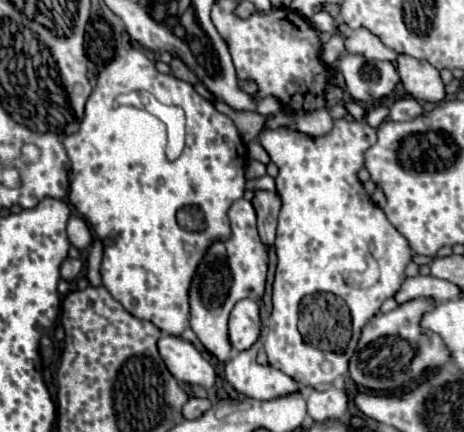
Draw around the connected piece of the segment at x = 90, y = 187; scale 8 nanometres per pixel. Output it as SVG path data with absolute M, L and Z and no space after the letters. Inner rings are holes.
M132 48L126 56L112 60L98 76L98 84L86 102L84 120L80 130L64 140L66 152L72 160L72 182L68 200L86 218L92 230L106 242L102 258L102 282L108 292L118 300L124 310L134 318L156 324L164 334L180 336L188 328L190 304L188 290L196 274L198 264L208 252L210 244L230 238L228 208L245 192L244 156L246 148L234 122L220 114L208 100L204 100L188 82L176 80L174 76L160 74L154 64L144 56L142 50ZM146 90L164 104L178 104L186 112L186 148L178 160L166 160L168 128L150 112L134 106L114 108L114 100L122 92ZM182 204L200 206L204 212L206 228L202 232L182 230L176 222L176 212Z

